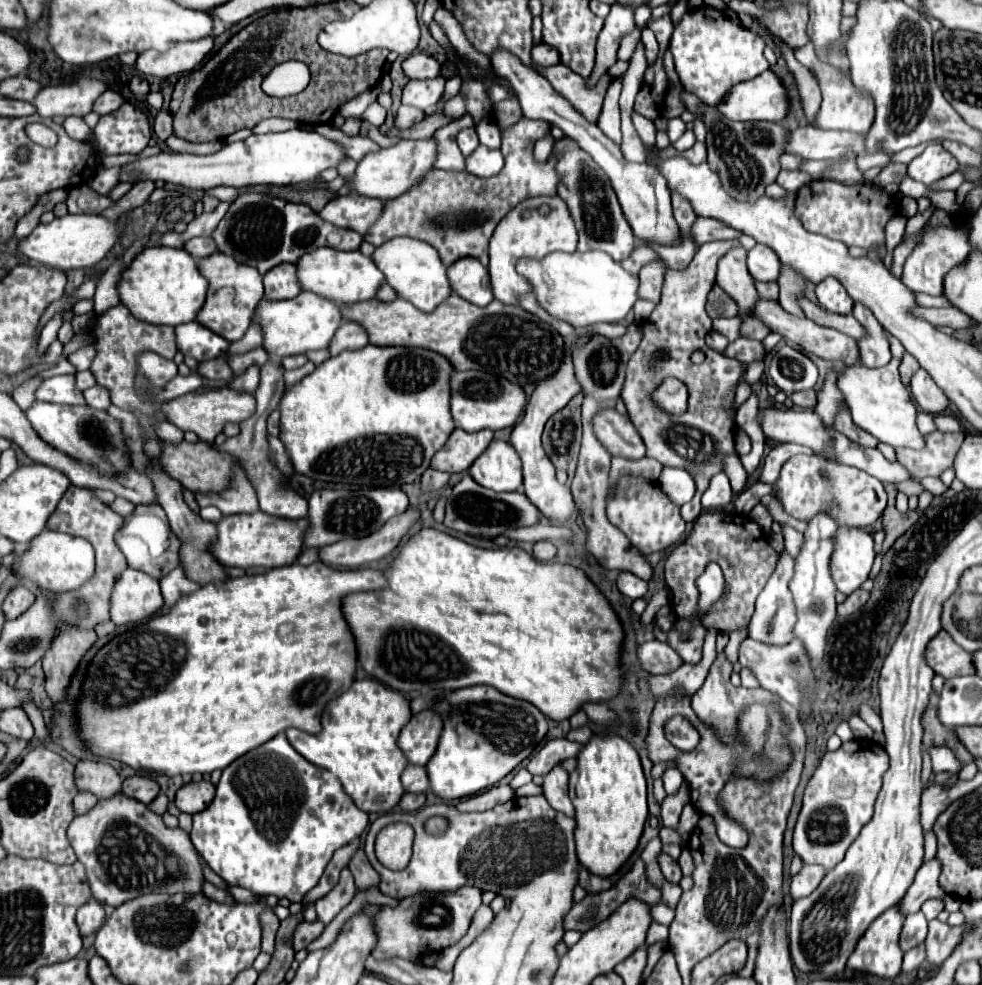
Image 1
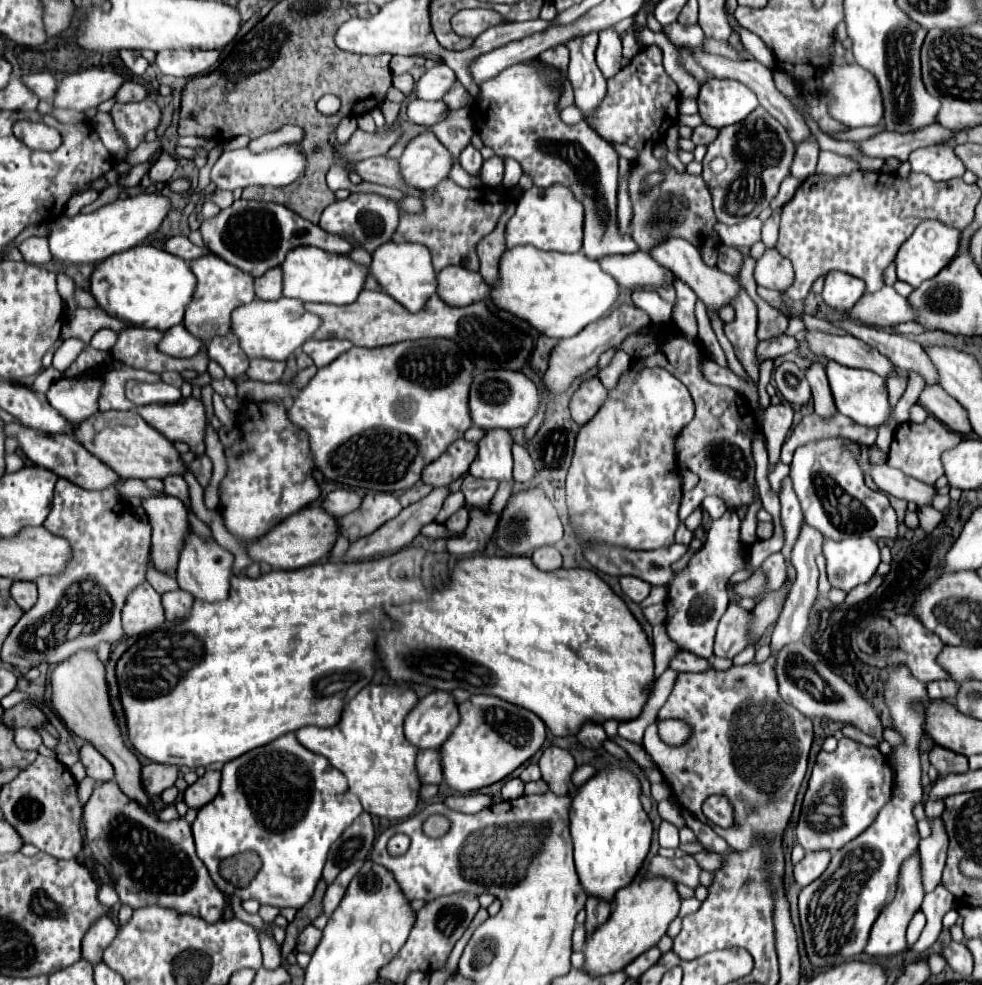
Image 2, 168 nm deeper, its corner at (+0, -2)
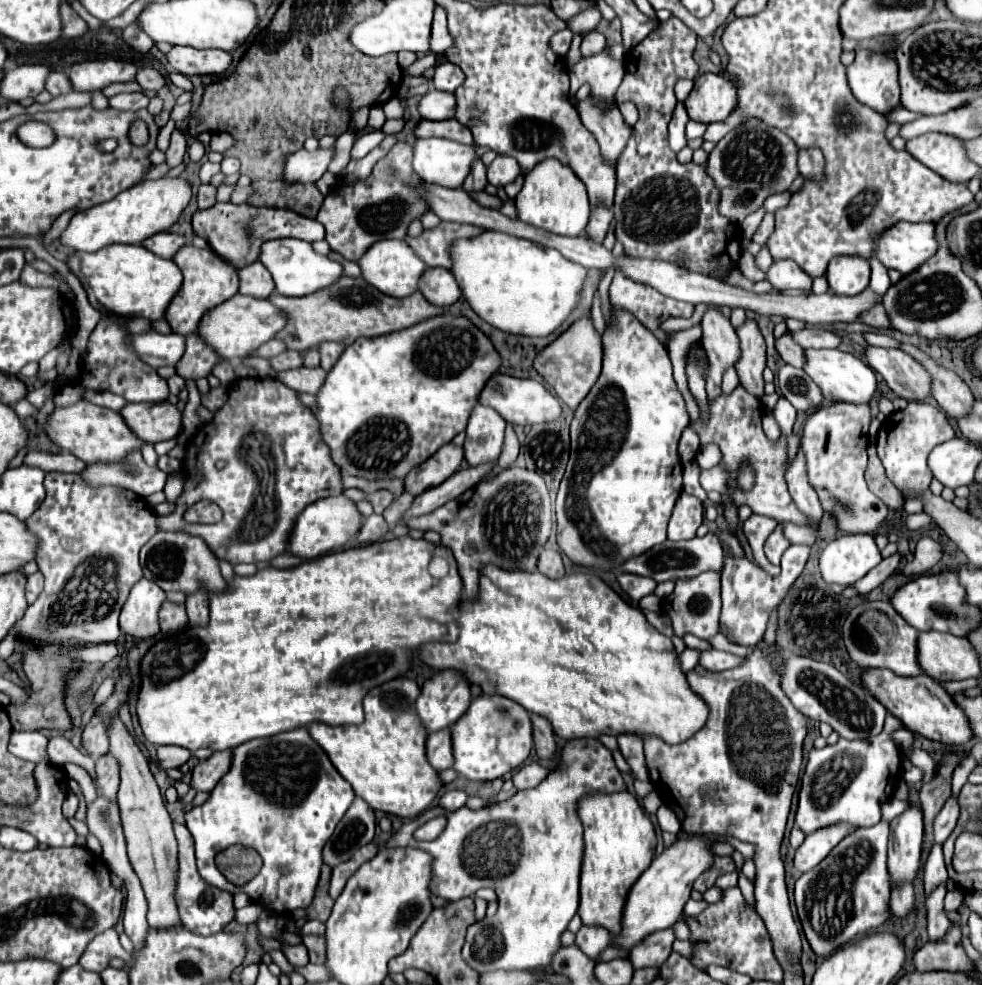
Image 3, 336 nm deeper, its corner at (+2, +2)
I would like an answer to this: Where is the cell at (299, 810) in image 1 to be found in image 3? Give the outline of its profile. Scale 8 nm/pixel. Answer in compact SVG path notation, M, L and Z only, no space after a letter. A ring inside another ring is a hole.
M294 729L286 733L278 733L264 739L254 739L238 745L234 749L230 771L218 781L210 797L204 805L194 807L186 813L186 827L190 829L194 841L196 841L196 863L202 879L222 891L230 893L246 893L252 901L258 901L266 907L266 911L272 911L276 915L290 913L300 907L308 907L314 889L320 877L322 867L322 849L330 835L334 833L334 827L342 819L342 815L348 811L350 803L354 801L354 791L350 783L334 771L334 765L330 763L328 755L318 747L306 729ZM242 843L248 847L254 847L262 859L262 871L252 879L252 883L244 887L236 887L224 879L222 873L218 873L214 865L214 857L218 851Z

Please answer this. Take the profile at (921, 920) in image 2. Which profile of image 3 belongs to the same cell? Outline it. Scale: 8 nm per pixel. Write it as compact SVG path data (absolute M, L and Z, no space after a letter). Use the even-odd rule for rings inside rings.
M904 883L904 885L900 885L898 889L894 889L894 895L892 895L890 905L892 905L892 913L894 913L896 917L900 917L900 919L908 917L908 915L914 911L914 907L916 907L914 887L908 885L908 883Z

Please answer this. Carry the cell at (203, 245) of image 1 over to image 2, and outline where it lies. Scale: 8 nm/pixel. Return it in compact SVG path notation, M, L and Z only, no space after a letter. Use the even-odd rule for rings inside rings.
M182 235L166 239L164 251L172 253L172 255L176 255L176 257L180 257L180 259L184 259L186 263L190 263L192 259L204 255L204 249L202 249L202 247L196 247L194 243L190 243L188 237L182 237Z

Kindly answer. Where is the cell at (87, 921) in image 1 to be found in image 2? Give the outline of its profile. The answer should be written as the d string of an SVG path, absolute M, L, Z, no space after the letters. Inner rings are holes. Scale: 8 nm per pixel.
M100 917L88 929L88 935L84 935L84 941L82 941L82 959L88 961L90 965L98 965L102 961L104 949L112 943L116 933L118 933L118 927L112 923L112 919L110 917Z

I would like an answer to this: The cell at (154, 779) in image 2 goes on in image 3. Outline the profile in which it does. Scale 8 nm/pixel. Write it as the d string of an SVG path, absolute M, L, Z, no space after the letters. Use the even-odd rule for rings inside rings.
M158 747L156 749L156 765L166 771L166 769L178 769L184 765L190 757L190 751L182 747Z

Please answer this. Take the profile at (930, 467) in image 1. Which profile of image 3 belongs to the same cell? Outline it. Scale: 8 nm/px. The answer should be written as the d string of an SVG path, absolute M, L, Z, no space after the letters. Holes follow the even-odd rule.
M910 401L904 411L896 411L882 423L876 439L878 457L882 459L888 479L904 493L906 499L930 485L932 471L926 465L926 457L936 445L952 437L954 437L954 429L946 413L942 413L938 407L924 401Z

